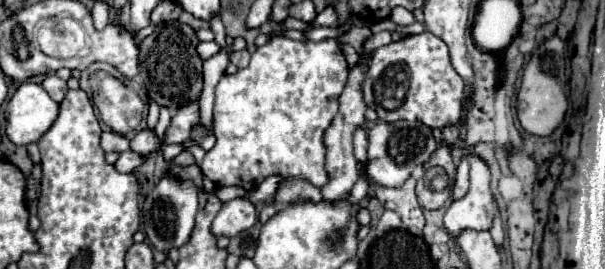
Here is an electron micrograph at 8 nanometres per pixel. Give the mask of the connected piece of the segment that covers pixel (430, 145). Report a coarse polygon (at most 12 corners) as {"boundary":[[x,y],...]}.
{"boundary":[[377,122],[367,174],[399,188],[437,142],[421,122]]}

